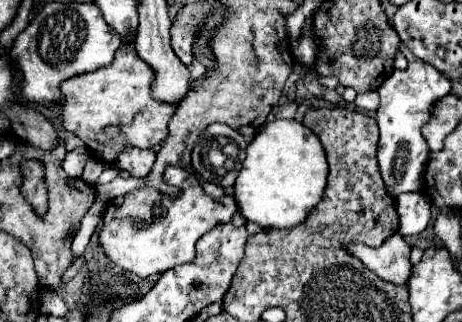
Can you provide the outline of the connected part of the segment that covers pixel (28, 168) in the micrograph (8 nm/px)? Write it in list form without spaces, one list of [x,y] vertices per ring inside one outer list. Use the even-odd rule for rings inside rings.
[[[23,161],[21,163],[21,193],[29,201],[29,205],[39,213],[47,213],[47,185],[43,177],[41,161]]]

